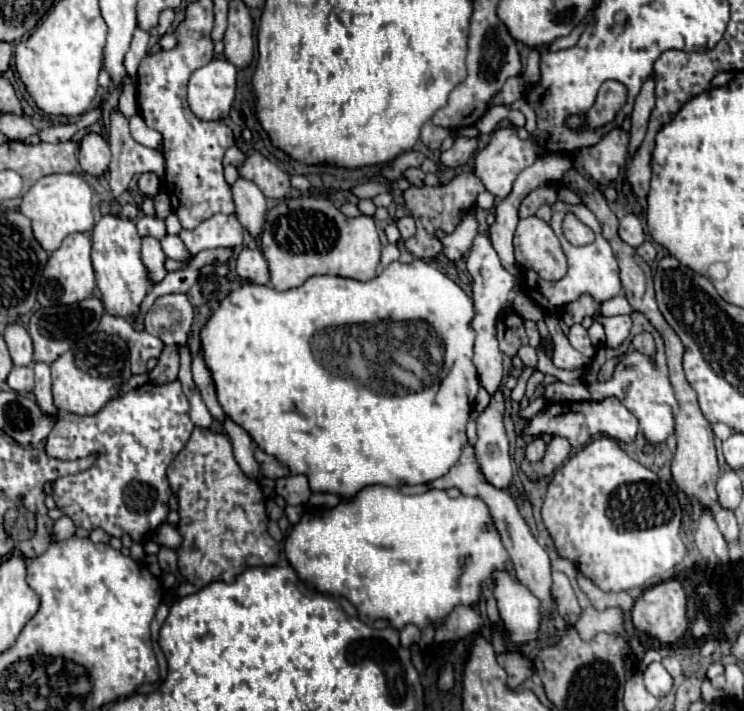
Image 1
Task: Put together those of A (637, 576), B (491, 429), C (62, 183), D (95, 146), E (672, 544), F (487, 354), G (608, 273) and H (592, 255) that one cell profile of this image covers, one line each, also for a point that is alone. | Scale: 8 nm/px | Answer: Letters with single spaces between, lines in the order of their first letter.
A E
B
C
D
F
G H

